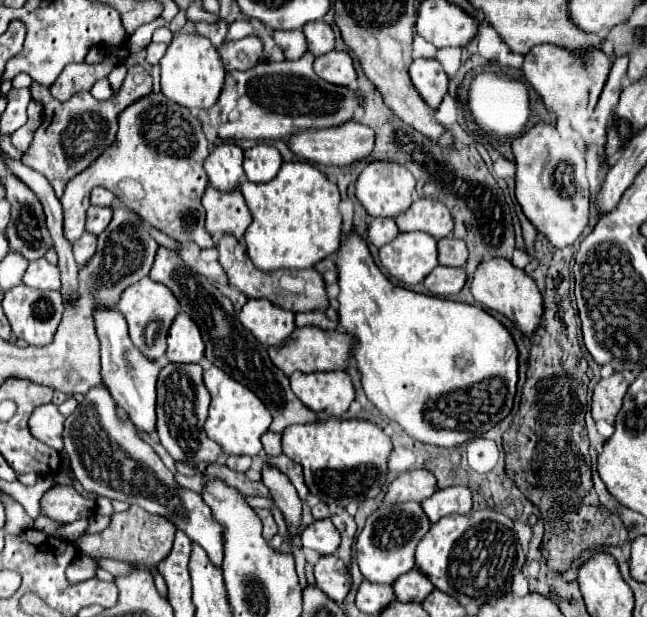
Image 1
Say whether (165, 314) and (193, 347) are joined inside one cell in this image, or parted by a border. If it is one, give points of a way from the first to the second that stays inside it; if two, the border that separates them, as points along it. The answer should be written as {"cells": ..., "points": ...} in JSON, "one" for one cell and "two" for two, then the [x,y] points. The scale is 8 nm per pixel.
{"cells":"two","points":[[165,360],[164,355],[166,354],[168,348],[166,341],[167,334],[179,310]]}

